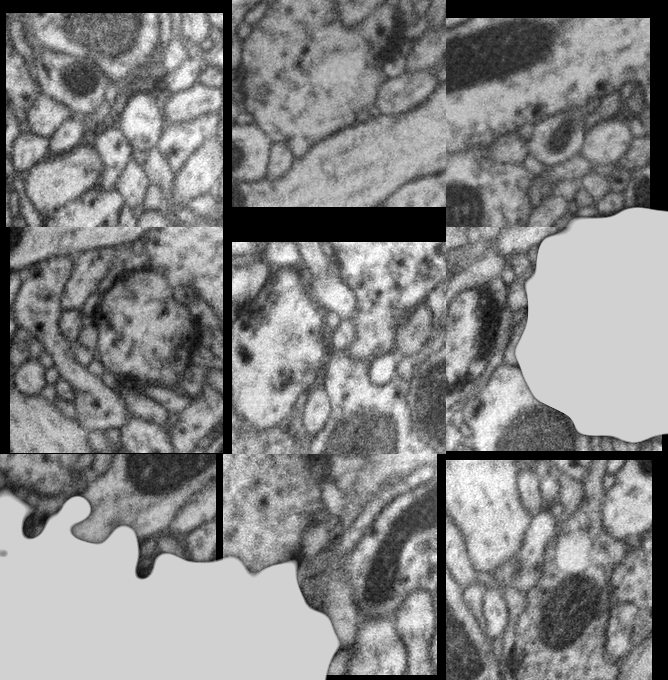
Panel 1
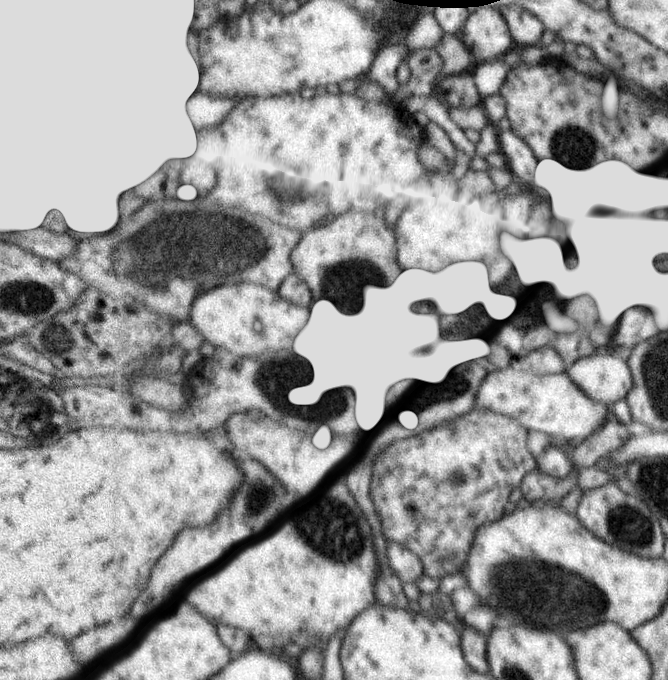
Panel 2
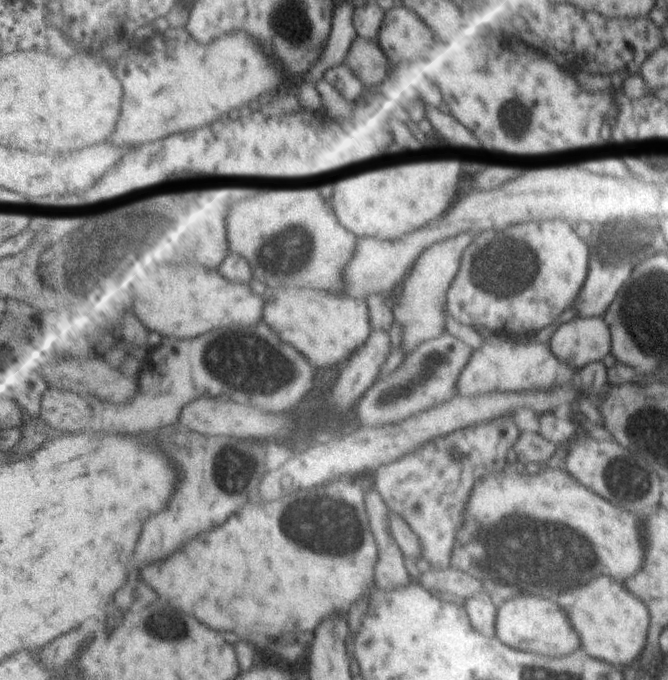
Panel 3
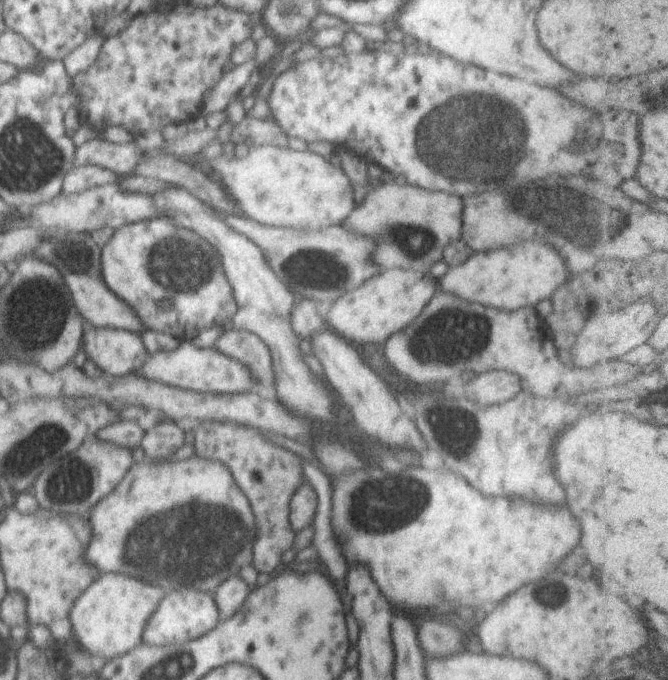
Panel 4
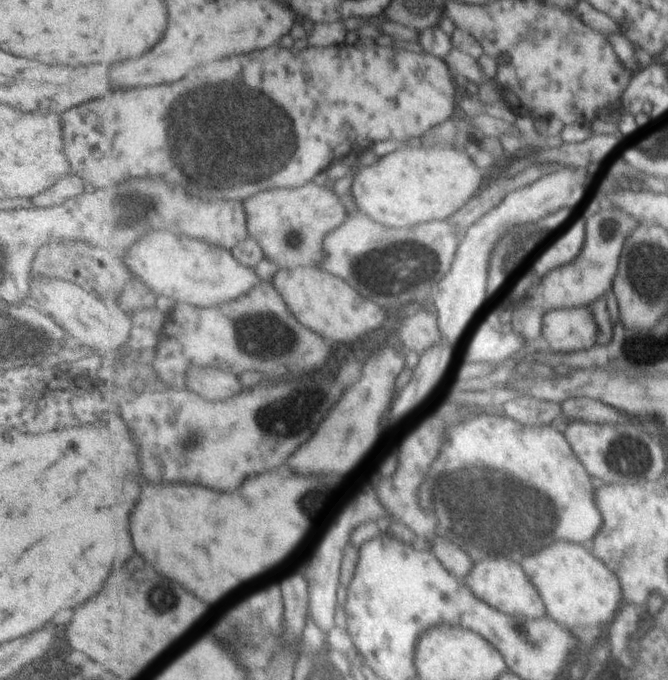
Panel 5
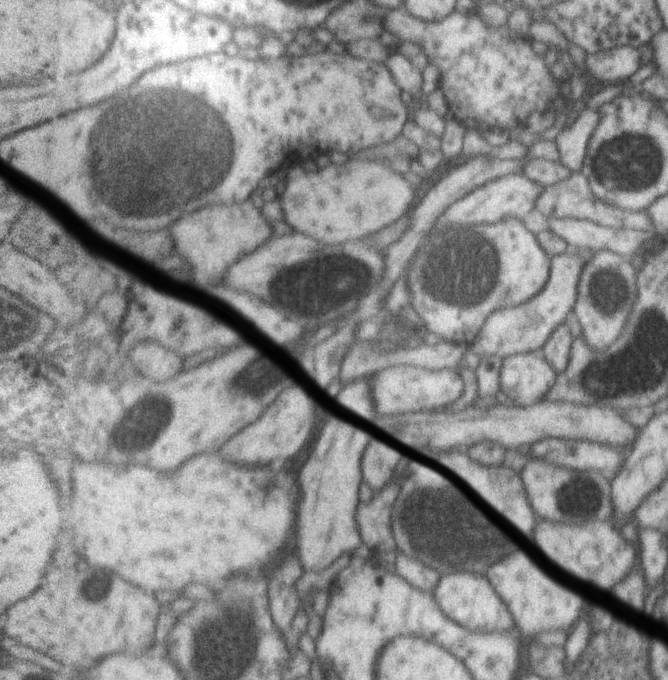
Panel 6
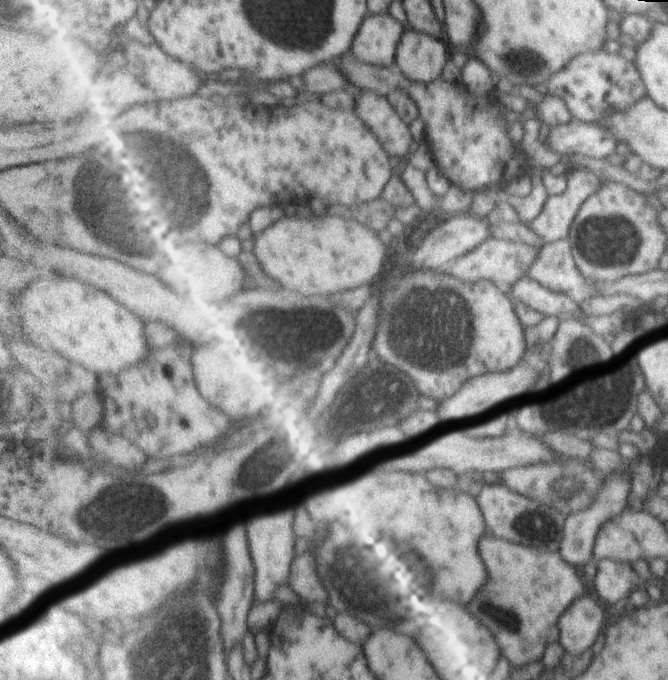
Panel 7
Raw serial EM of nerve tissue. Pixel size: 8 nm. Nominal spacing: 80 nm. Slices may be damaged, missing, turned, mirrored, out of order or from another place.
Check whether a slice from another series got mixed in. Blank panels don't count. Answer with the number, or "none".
1

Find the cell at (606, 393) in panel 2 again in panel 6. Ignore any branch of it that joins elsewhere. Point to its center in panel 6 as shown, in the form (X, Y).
(527, 378)

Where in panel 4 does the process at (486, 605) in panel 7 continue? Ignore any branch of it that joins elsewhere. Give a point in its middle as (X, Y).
(40, 554)

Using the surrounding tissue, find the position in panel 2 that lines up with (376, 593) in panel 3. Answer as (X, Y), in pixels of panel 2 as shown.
(363, 602)

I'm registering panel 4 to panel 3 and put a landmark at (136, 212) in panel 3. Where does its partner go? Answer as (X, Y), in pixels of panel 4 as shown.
(524, 181)

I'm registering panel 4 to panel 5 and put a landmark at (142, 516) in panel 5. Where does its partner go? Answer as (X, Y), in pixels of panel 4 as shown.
(578, 517)

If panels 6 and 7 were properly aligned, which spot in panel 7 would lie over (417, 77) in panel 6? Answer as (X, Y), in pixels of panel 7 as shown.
(407, 134)

